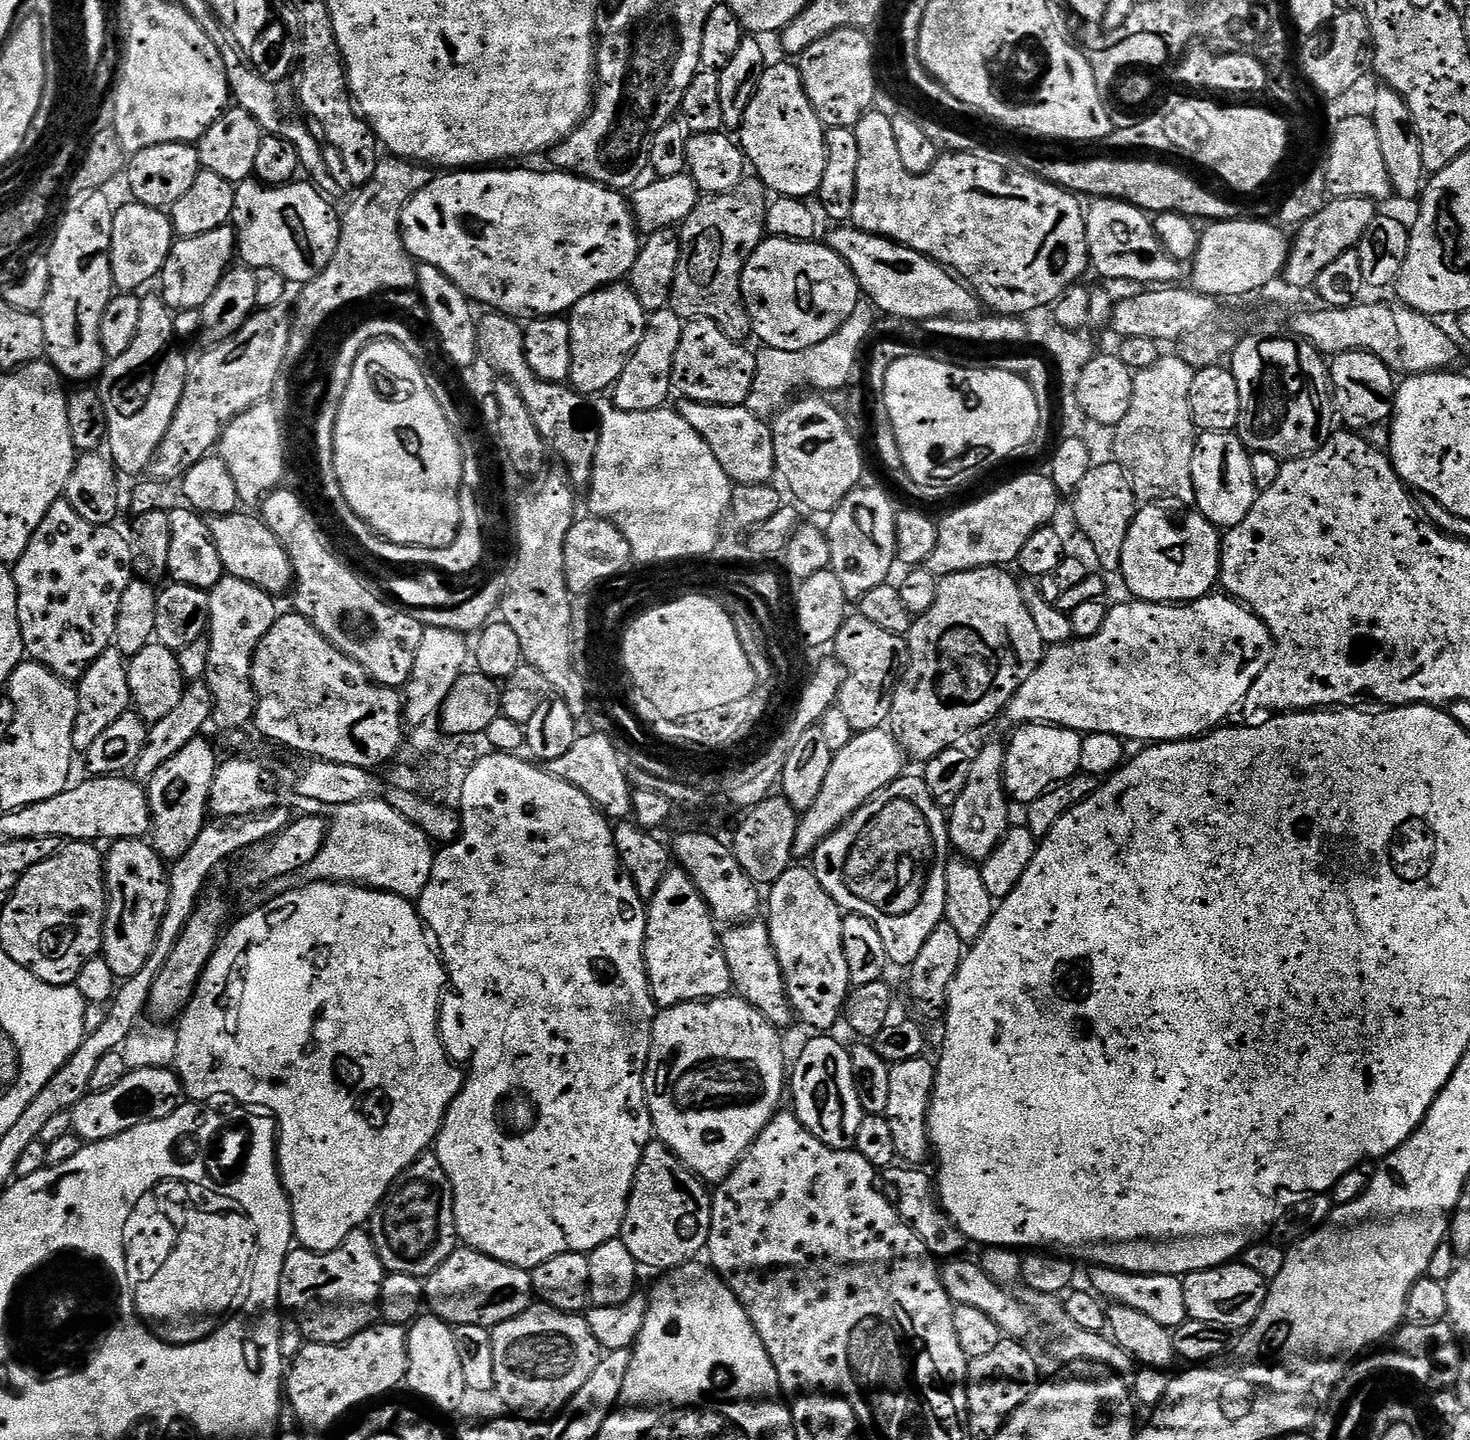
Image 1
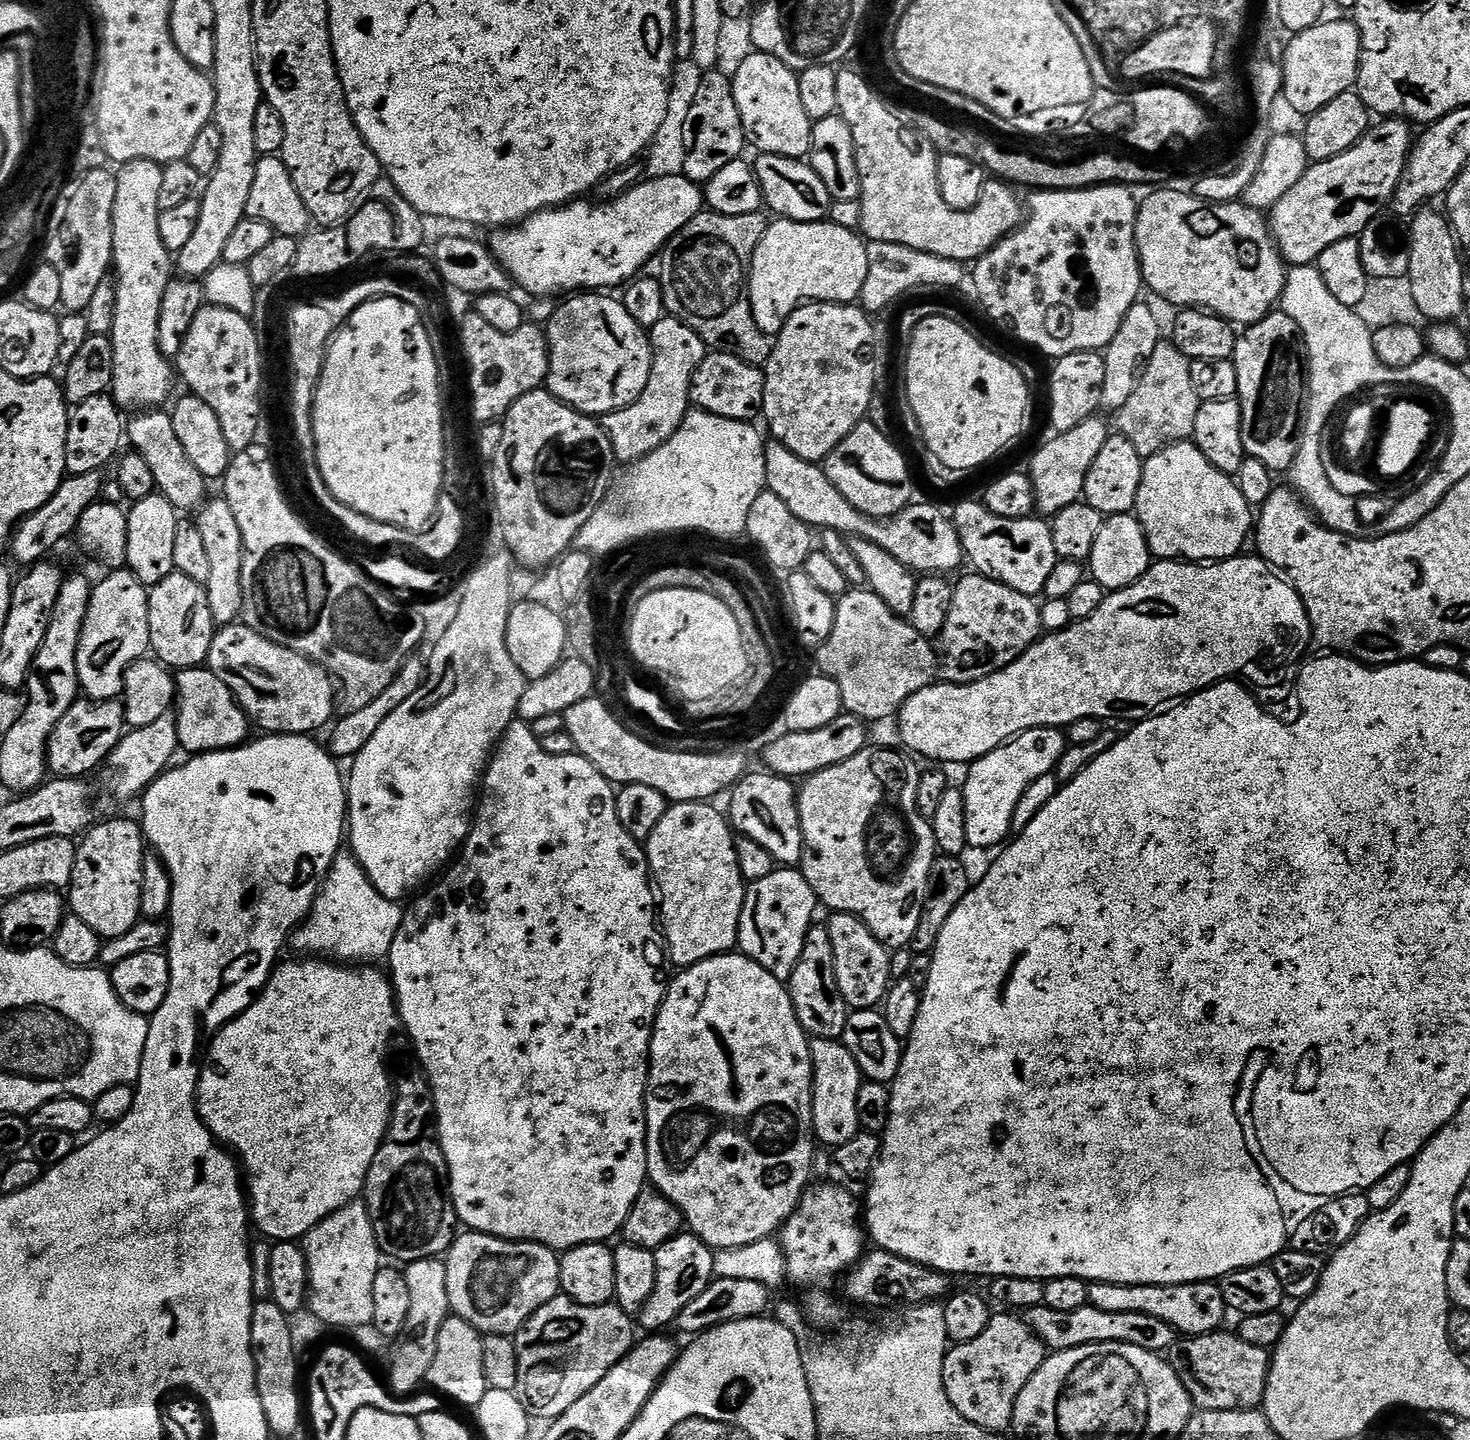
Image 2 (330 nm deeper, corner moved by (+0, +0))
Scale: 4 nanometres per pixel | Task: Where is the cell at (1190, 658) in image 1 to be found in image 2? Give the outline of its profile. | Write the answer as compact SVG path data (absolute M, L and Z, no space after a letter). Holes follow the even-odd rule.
M1241 554L1233 556L1231 560L1222 560L1219 562L1212 562L1205 566L1200 562L1181 562L1178 560L1161 560L1157 559L1153 563L1152 567L1148 569L1147 574L1143 576L1138 582L1134 582L1129 588L1121 588L1118 592L1108 592L1105 595L1102 606L1098 606L1098 610L1094 610L1094 614L1090 618L1085 620L1077 620L1068 625L1068 627L1062 629L1060 632L1051 632L1049 634L1041 635L1040 639L1035 644L1024 651L1014 662L1010 662L1010 666L1006 666L1000 672L990 674L986 678L982 678L978 682L970 682L969 684L949 684L947 682L933 682L930 687L918 690L918 694L911 696L907 702L900 708L898 713L898 721L900 720L900 740L909 748L912 752L917 752L920 756L925 756L928 760L941 760L944 764L964 764L963 766L971 765L972 761L982 758L986 754L990 754L994 749L1000 748L1003 744L1007 744L1009 740L1013 740L1015 736L1021 736L1024 732L1029 732L1035 728L1058 728L1061 730L1067 729L1068 725L1078 722L1079 720L1099 720L1101 722L1107 722L1107 720L1132 720L1128 722L1139 722L1141 720L1148 719L1149 716L1159 713L1165 706L1171 705L1173 702L1183 701L1185 698L1193 696L1196 692L1201 692L1207 688L1213 688L1215 684L1222 682L1222 677L1228 676L1231 672L1237 672L1239 668L1250 666L1250 662L1258 662L1259 660L1292 660L1294 659L1302 649L1308 644L1313 643L1314 637L1312 634L1312 623L1308 617L1308 611L1306 606L1302 602L1302 598L1299 596L1293 588L1288 585L1288 581L1281 578L1273 569L1268 567L1265 560L1260 559L1259 555Z

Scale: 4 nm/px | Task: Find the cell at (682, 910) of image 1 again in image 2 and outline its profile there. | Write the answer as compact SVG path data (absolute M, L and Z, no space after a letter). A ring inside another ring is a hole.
M712 802L672 804L646 842L648 871L658 893L658 924L662 929L666 956L680 970L733 951L740 939L746 881L738 866L734 829L727 815L721 809L719 812L716 806Z

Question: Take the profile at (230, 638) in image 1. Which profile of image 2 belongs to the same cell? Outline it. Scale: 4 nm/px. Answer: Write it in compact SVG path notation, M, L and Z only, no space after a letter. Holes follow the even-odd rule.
M223 498L209 499L195 513L194 523L206 549L206 559L210 561L210 578L206 585L210 614L218 626L237 623L242 616L242 558L244 543L242 530L238 530L238 518L230 510L230 502Z

